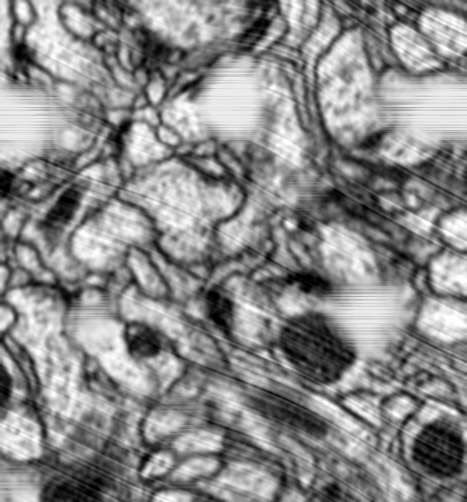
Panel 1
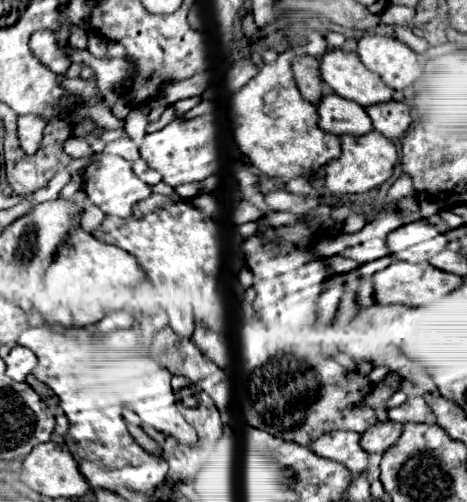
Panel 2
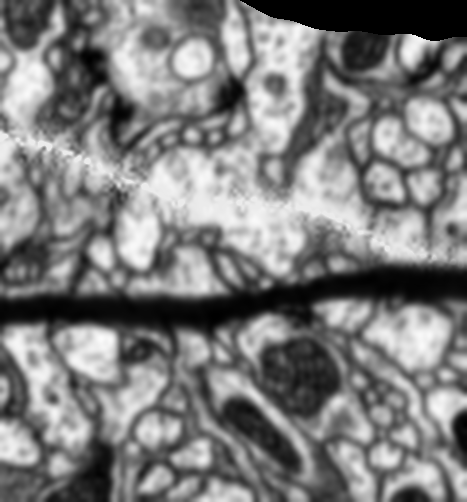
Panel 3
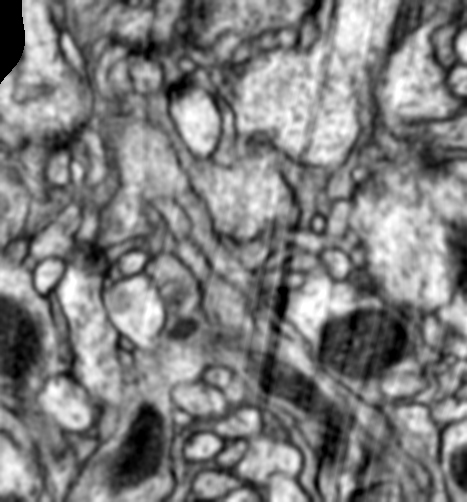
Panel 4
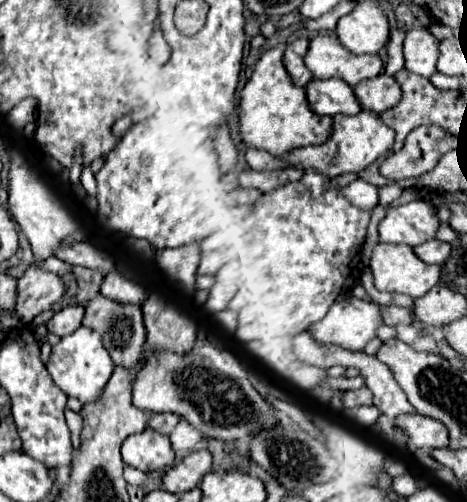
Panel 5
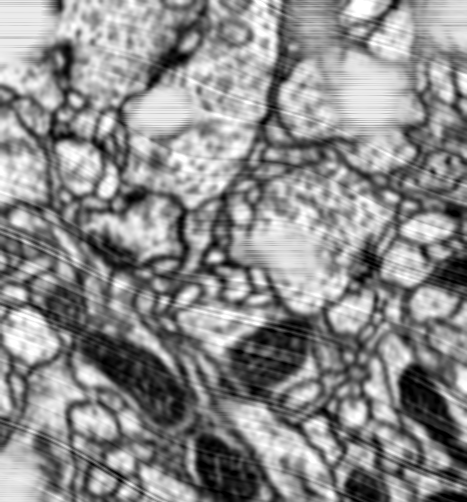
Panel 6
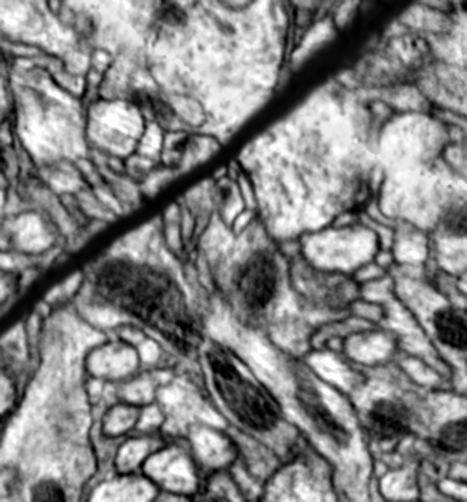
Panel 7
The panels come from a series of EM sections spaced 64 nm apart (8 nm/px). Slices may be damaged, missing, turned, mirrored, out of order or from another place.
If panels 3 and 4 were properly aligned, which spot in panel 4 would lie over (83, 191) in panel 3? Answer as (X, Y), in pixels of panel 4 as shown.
(133, 78)

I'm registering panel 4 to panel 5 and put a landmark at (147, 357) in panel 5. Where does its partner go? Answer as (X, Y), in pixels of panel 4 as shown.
(200, 320)

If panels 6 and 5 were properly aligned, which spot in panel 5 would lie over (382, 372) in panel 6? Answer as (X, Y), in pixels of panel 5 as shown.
(391, 377)

